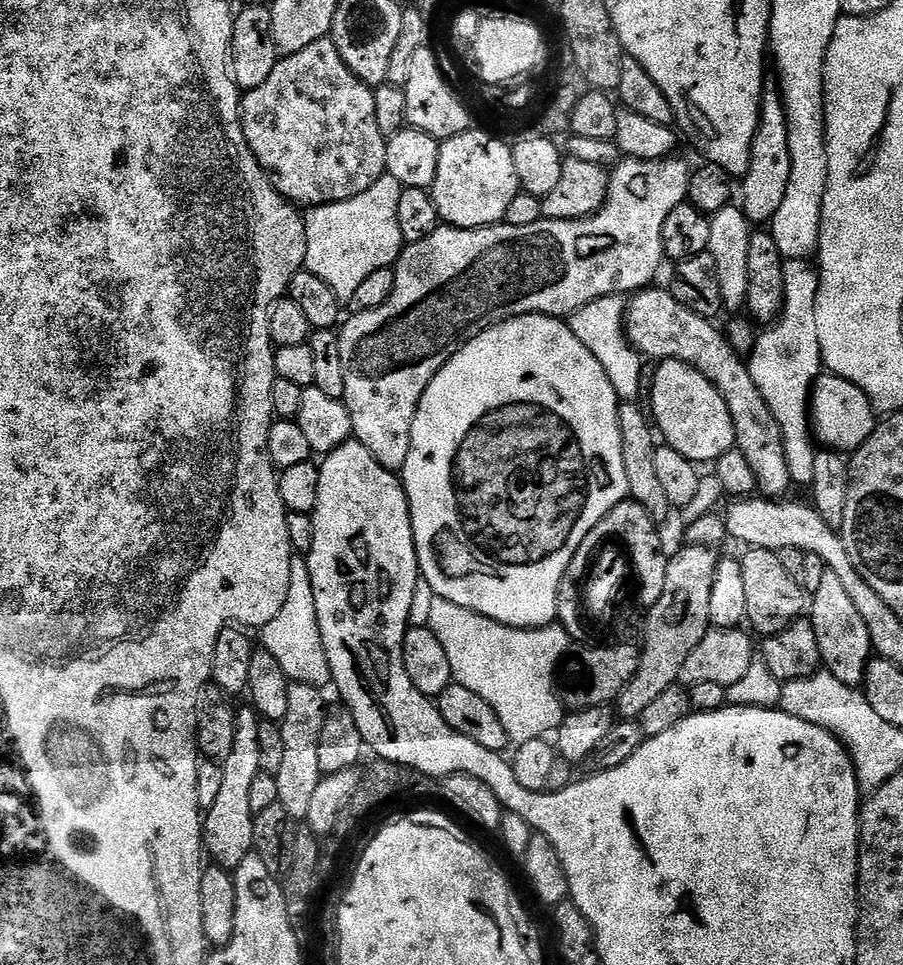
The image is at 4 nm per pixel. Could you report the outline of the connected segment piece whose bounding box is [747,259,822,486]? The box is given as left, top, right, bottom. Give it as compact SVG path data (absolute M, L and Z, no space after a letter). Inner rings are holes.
M787 260L784 263L783 278L786 285L784 308L775 324L757 335L756 345L747 361L754 386L762 390L766 406L770 406L774 418L778 418L792 483L808 486L814 478L814 460L818 451L810 423L810 401L813 387L822 375L818 321L814 319L814 306L818 306L819 269L808 260Z

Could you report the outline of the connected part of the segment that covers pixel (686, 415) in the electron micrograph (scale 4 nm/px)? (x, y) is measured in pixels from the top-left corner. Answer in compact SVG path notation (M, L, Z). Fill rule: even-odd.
M661 360L655 370L650 412L662 440L664 435L663 443L700 466L730 451L736 442L734 422L730 422L730 410L716 387L701 372L677 360Z

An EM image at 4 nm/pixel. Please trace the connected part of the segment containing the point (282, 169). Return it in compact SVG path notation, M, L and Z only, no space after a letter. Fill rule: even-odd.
M330 38L310 42L310 46L306 46L306 50L298 50L298 54L290 54L277 59L274 70L270 73L270 78L266 78L266 82L262 82L262 86L247 89L243 93L240 102L240 121L244 127L244 137L256 161L264 167L264 171L268 173L273 186L284 195L285 200L297 206L337 204L338 202L346 202L350 198L358 198L358 194L366 194L366 190L370 190L370 186L374 186L374 182L381 180L388 171L386 166L388 142L382 134L382 130L378 130L378 117L374 114L374 91L370 85L362 82L362 78L353 74L350 66L346 66L338 46Z

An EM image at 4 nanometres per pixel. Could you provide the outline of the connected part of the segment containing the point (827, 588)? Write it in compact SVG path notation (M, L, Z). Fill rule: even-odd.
M830 570L822 574L822 586L818 586L818 590L810 596L810 619L814 634L818 634L818 650L826 671L834 674L838 682L851 688L860 688L864 683L868 661L874 656L870 630L866 630L866 622L862 622L862 614L858 614L846 586L842 586L842 581L838 579L838 574Z

